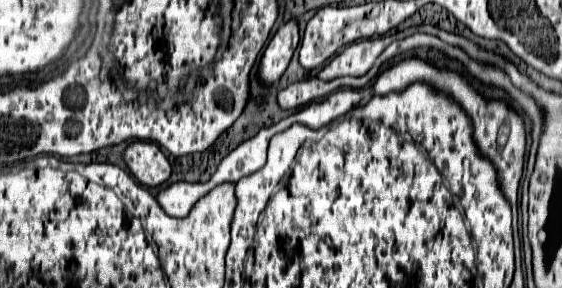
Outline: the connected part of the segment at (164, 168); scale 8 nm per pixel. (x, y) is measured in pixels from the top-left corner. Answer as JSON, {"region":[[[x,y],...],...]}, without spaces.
{"region":[[[132,143],[124,153],[130,173],[146,187],[158,187],[172,175],[172,165],[154,143]]]}

